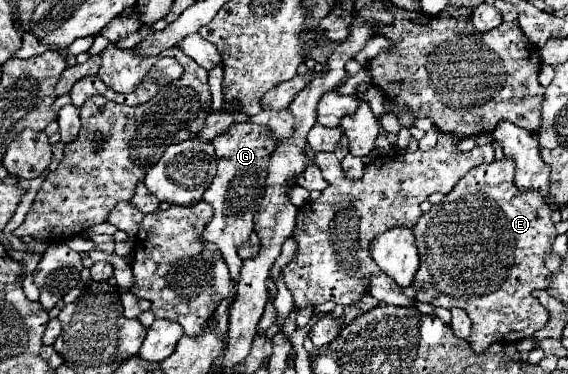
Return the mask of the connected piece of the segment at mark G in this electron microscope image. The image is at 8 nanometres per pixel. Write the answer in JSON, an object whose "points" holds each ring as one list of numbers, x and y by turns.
{"points":[[233,122,227,132,215,136,213,146,217,148,217,160,221,160,217,168,217,176,213,184,205,190,203,200,213,208,213,218,209,220,203,238,213,242,221,252,225,264,229,266,231,282,239,282,239,270,243,260,237,256,237,250,249,240,249,234,255,226,255,212,259,210,261,196,265,194,267,180,267,160,269,148,273,148,273,138,269,128,253,124,253,122]]}

